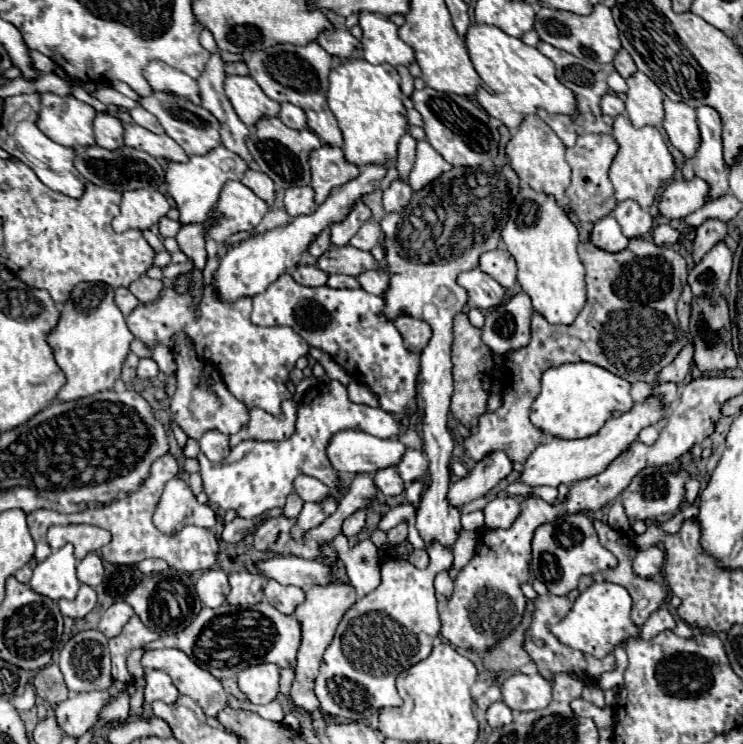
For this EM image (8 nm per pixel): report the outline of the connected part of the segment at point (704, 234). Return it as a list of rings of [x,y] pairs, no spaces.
[[[706,219],[698,229],[694,237],[694,261],[700,261],[704,253],[708,253],[718,241],[724,241],[726,237],[726,223],[720,219]]]

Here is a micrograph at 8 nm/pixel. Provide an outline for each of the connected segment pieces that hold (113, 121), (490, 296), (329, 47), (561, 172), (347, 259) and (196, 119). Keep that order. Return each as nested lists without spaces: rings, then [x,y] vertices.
[[[98,113],[94,121],[94,135],[96,143],[104,149],[120,149],[124,137],[124,125],[118,117]]]
[[[480,269],[460,273],[458,283],[468,291],[470,305],[478,309],[490,309],[490,307],[500,305],[506,293],[500,283],[496,283],[488,273]]]
[[[334,29],[334,31],[320,33],[318,45],[326,49],[330,55],[336,55],[340,59],[350,59],[354,49],[358,51],[360,41],[348,29]]]
[[[528,117],[516,131],[516,135],[510,139],[506,153],[510,159],[510,165],[514,167],[514,171],[518,173],[518,177],[528,183],[534,191],[538,193],[546,193],[556,197],[556,203],[560,207],[564,207],[568,203],[566,197],[566,187],[570,185],[570,165],[564,159],[564,143],[556,137],[556,133],[552,133],[552,129],[538,121],[536,117]]]
[[[350,245],[330,249],[314,265],[320,265],[320,269],[324,269],[326,273],[342,273],[352,277],[358,277],[362,271],[368,271],[368,269],[382,269],[388,273],[388,267],[380,265],[370,251],[352,249]]]
[[[152,93],[150,97],[142,97],[140,105],[160,121],[166,135],[172,137],[186,151],[186,155],[204,155],[222,143],[220,141],[220,123],[204,107],[192,105],[190,101],[172,97],[168,93]]]

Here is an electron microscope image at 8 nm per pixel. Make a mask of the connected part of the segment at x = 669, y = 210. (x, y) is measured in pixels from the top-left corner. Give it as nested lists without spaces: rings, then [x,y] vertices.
[[[680,179],[672,181],[660,199],[660,213],[668,219],[684,219],[688,213],[694,213],[708,203],[710,187],[704,179]]]

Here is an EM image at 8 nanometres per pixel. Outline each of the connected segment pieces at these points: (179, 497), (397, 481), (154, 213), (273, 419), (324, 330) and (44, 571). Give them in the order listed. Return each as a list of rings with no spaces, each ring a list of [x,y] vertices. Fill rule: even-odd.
[[[174,477],[166,483],[164,493],[156,505],[154,525],[162,533],[178,533],[186,525],[210,529],[216,525],[216,513],[208,505],[200,505],[196,501],[184,479]]]
[[[388,467],[388,469],[380,469],[380,473],[374,475],[374,481],[378,485],[378,489],[384,493],[384,495],[402,495],[404,493],[404,481],[402,477],[398,475],[398,471],[394,467]]]
[[[136,189],[136,191],[124,191],[122,193],[122,213],[112,221],[112,227],[122,233],[128,229],[150,229],[164,217],[170,209],[168,197],[162,195],[160,191],[146,191],[146,189]]]
[[[286,401],[282,405],[282,415],[270,415],[264,409],[250,409],[248,423],[236,433],[230,435],[230,445],[240,443],[242,439],[258,439],[258,441],[282,441],[294,433],[296,405]]]
[[[284,273],[264,293],[252,297],[252,301],[254,325],[290,327],[310,347],[328,353],[348,375],[368,385],[384,411],[394,415],[416,413],[420,355],[404,347],[398,329],[384,315],[384,297],[364,293],[364,289],[332,289],[328,285],[304,287]]]
[[[72,545],[56,549],[44,563],[38,563],[28,585],[32,591],[50,597],[52,601],[72,601],[80,587],[80,581],[76,577],[76,559]]]

